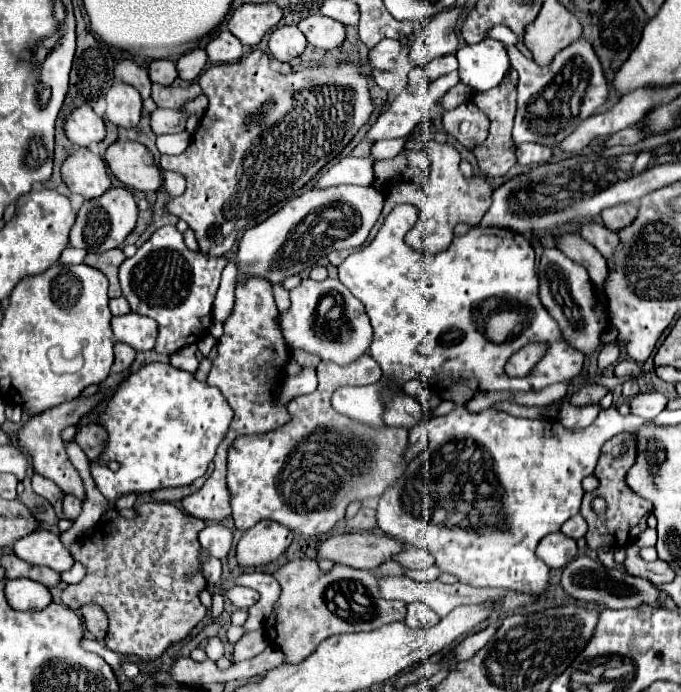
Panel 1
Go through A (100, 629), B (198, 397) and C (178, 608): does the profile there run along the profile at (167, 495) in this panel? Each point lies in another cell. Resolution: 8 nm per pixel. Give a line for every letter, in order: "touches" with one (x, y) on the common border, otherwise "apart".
A: apart
B: touches (183, 485)
C: touches (165, 502)

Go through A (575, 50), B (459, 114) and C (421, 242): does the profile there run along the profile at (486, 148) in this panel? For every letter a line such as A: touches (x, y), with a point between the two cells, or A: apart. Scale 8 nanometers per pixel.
A: touches (514, 116)
B: touches (488, 122)
C: touches (482, 174)

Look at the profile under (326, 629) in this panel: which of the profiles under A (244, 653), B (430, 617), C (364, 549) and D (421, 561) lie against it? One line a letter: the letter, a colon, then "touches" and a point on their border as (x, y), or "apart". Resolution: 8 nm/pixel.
A: touches (265, 635)
B: touches (406, 612)
C: touches (362, 568)
D: touches (398, 563)

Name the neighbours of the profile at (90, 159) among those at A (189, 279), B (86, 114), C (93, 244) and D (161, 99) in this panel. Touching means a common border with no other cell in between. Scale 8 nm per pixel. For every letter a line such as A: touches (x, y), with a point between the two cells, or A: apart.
A: apart
B: touches (84, 146)
C: touches (101, 195)
D: apart

